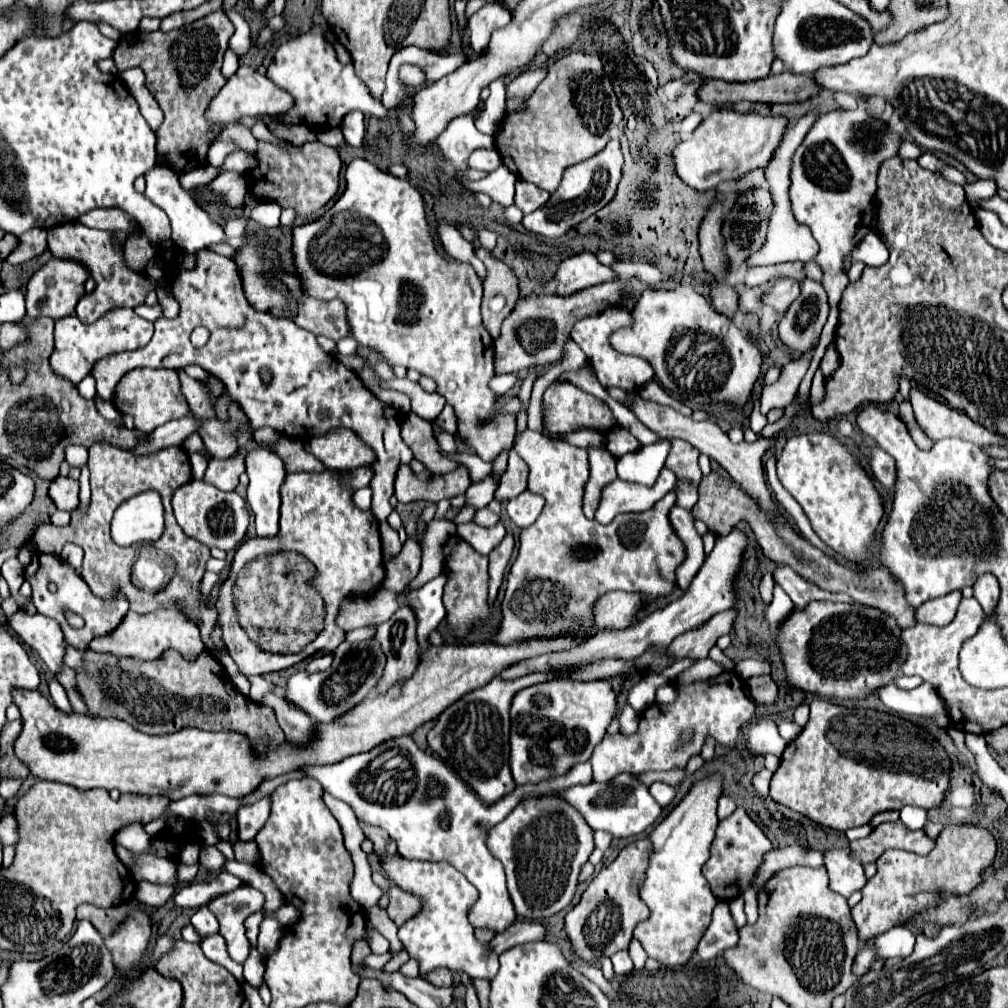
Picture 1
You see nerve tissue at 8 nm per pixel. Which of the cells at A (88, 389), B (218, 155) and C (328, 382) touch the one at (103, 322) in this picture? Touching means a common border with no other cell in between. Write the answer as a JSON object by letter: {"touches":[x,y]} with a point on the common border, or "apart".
{"A":{"touches":[82,379]},"B":"apart","C":{"touches":[127,350]}}

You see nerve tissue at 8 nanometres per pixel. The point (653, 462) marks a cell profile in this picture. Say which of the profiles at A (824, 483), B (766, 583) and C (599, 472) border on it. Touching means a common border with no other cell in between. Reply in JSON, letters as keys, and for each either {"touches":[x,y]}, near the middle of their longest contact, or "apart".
{"A":"apart","B":"apart","C":{"touches":[616,470]}}

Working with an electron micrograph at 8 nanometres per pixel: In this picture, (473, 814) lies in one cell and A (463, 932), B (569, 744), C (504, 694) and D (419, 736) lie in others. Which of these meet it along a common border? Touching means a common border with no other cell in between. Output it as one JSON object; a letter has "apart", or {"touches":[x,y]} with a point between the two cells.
{"A":{"touches":[465,879]},"B":{"touches":[554,775]},"C":{"touches":[468,783]},"D":{"touches":[416,743]}}

